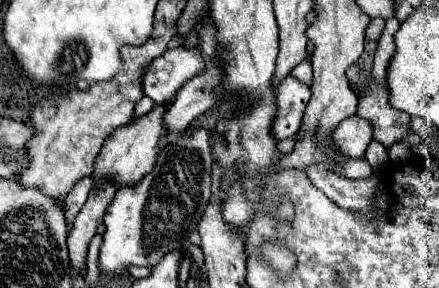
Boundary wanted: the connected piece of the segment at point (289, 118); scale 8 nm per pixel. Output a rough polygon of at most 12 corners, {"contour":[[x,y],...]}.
{"contour":[[288,76],[276,90],[274,138],[300,130],[310,88]]}

